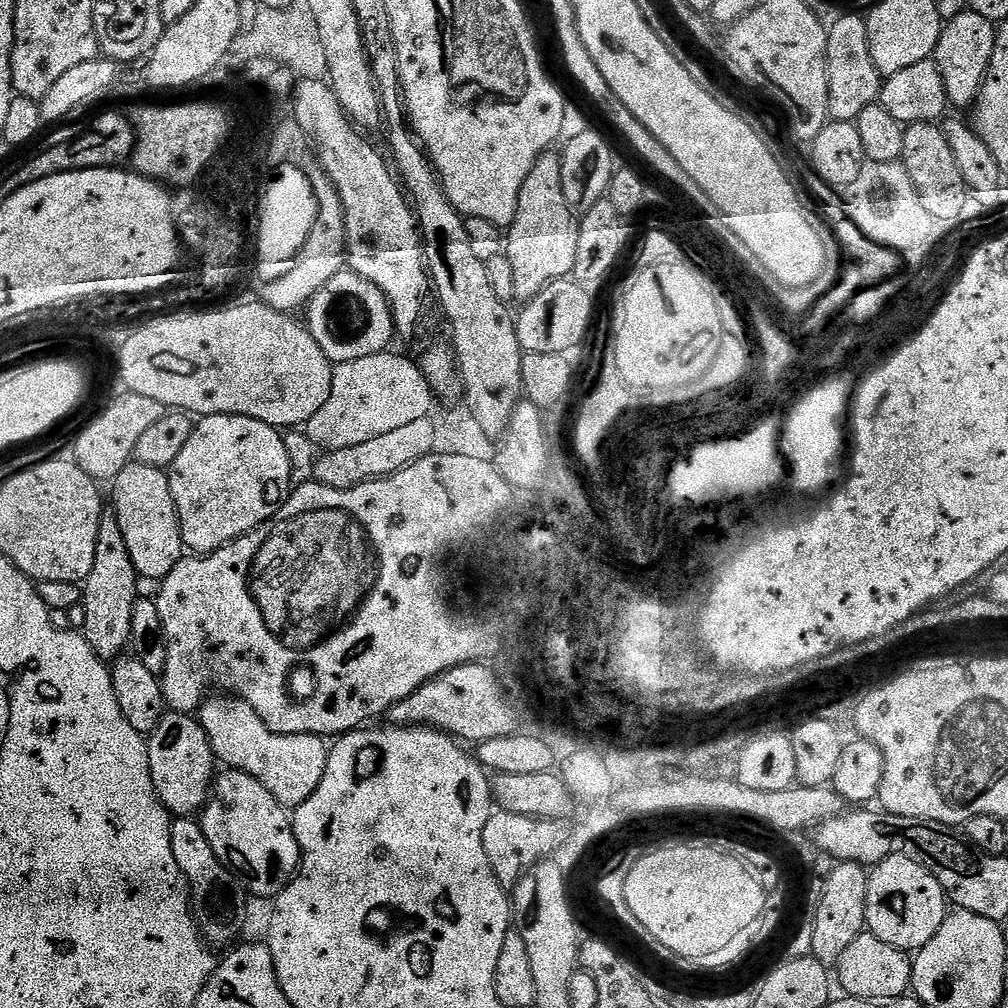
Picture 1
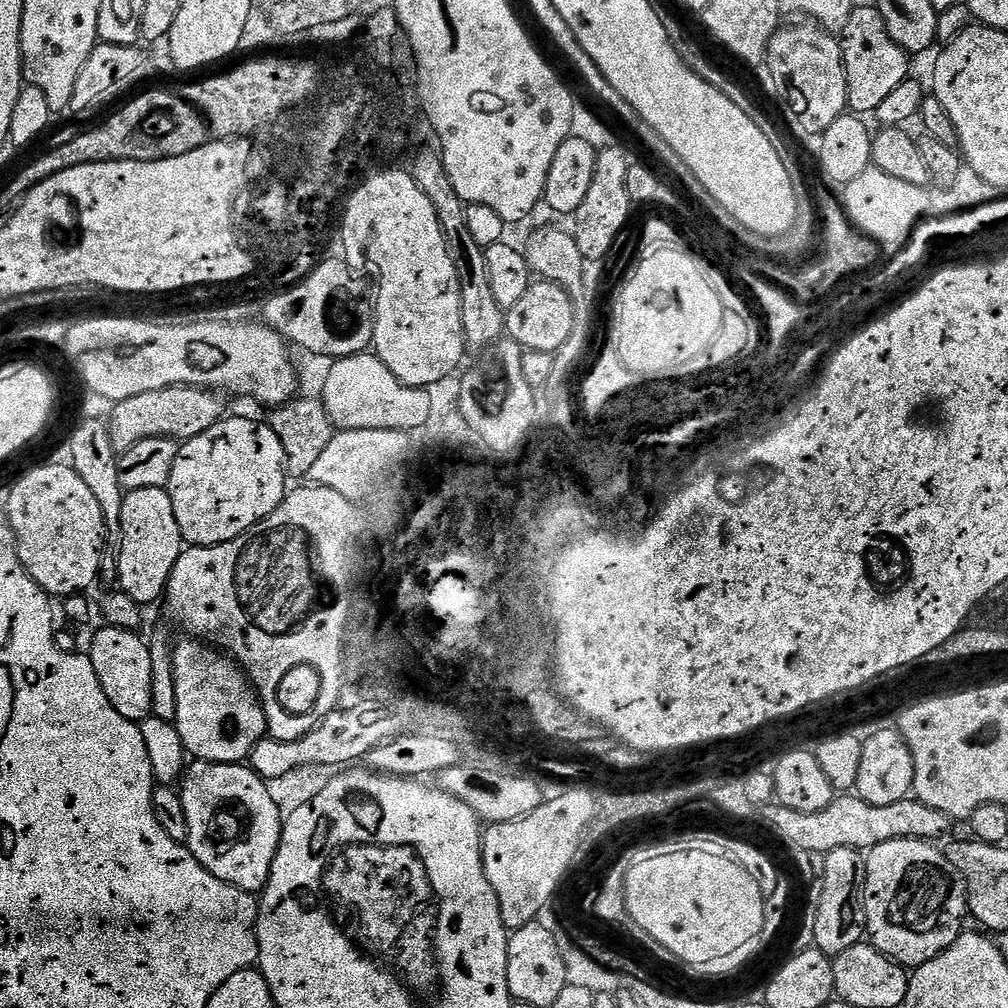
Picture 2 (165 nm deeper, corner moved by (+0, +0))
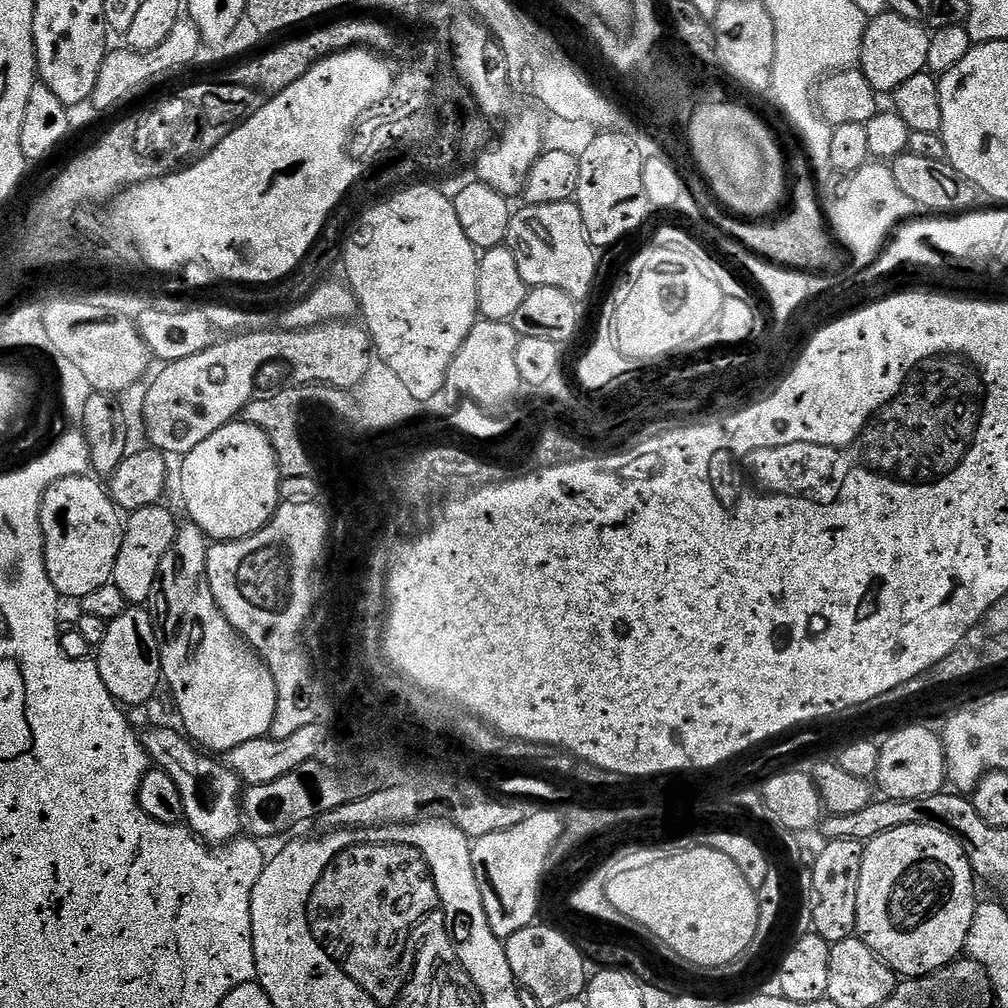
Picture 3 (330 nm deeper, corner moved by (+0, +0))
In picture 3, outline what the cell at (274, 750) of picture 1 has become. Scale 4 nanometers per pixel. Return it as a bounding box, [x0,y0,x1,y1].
[150,522,279,754]

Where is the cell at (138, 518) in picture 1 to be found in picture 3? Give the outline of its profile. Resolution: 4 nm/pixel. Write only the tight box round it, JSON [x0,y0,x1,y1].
[112,504,177,606]

